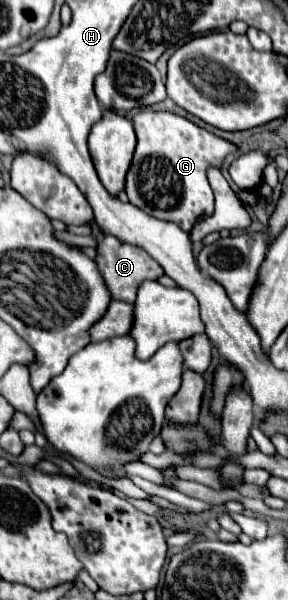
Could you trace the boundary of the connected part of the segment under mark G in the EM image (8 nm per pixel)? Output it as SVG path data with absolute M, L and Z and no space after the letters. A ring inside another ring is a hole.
M140 111L132 117L132 121L134 121L138 145L136 145L134 159L132 159L132 165L126 175L124 189L126 189L128 201L156 219L172 221L180 229L192 231L194 223L198 223L200 219L206 219L214 213L214 191L206 179L208 165L222 165L222 161L228 153L238 151L236 145L216 137L214 133L210 133L210 131L198 127L196 123L184 119L176 113L170 113L170 111Z

